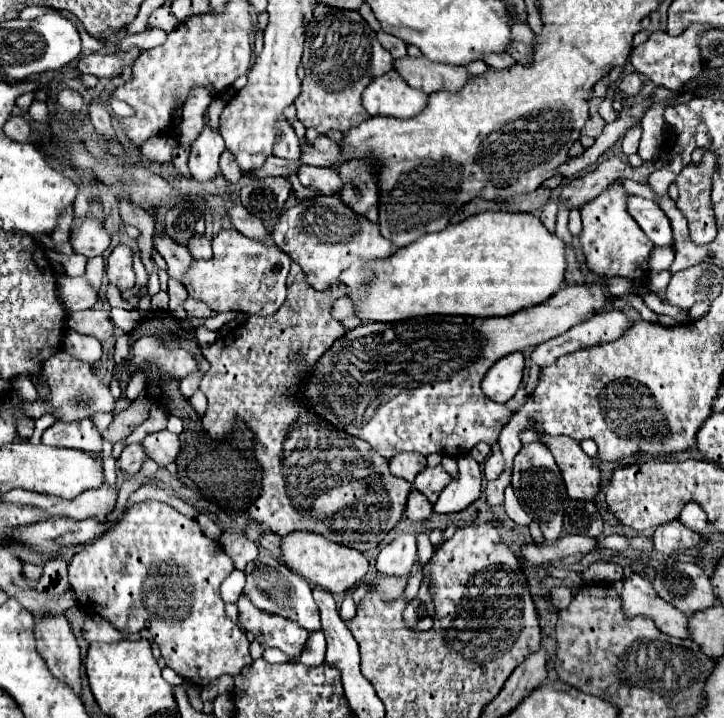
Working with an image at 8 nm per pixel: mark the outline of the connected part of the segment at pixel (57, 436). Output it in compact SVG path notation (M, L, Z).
M82 419L78 423L60 423L56 421L42 435L42 443L50 447L70 447L84 451L88 455L100 455L102 437L94 427L92 419Z

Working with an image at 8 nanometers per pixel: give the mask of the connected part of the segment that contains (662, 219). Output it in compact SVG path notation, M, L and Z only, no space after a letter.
M628 195L626 201L628 213L636 219L636 223L646 231L648 239L658 247L670 247L672 245L672 227L664 211L658 207L658 203L650 199L642 199L636 195Z

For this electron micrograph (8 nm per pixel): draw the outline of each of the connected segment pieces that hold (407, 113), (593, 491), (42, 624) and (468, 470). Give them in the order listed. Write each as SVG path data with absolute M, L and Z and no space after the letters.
M388 71L382 77L372 79L362 93L362 105L368 115L388 115L398 119L418 115L426 101L428 95L412 89L396 71Z
M540 433L538 439L554 455L570 499L592 501L600 491L600 469L596 459L588 457L580 443L570 437Z
M50 615L50 617L36 619L34 635L36 635L36 649L40 657L46 661L50 673L58 681L72 687L72 691L80 697L82 695L80 693L80 687L82 687L80 647L76 643L76 637L72 635L72 629L66 617Z
M464 455L458 459L458 467L460 467L460 479L452 481L440 493L434 505L436 513L458 513L480 497L482 487L480 465L472 459L472 455Z

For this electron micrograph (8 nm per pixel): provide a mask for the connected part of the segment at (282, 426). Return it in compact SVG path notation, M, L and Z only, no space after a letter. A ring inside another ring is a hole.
M292 263L290 273L288 273L288 297L286 297L286 303L280 307L280 311L276 311L276 315L270 315L270 317L252 315L252 317L248 317L248 321L246 321L242 327L234 329L232 333L222 335L216 343L212 343L210 347L202 349L204 359L210 363L210 371L204 373L202 383L200 383L200 391L208 397L208 411L204 413L202 425L204 425L204 429L206 429L212 437L222 437L222 435L226 435L226 433L232 431L236 417L240 417L240 419L254 431L254 435L256 435L256 459L258 459L258 463L260 463L262 469L264 469L264 479L262 479L262 495L260 495L260 497L252 503L252 507L248 509L250 521L260 523L260 525L264 525L268 531L272 531L272 533L276 533L276 535L282 535L282 537L288 535L288 533L294 531L294 529L316 531L316 533L324 535L326 539L334 541L334 543L340 543L340 545L352 547L352 549L356 549L356 551L360 551L360 553L366 553L366 551L378 547L378 545L382 543L382 537L384 537L388 531L392 531L392 529L398 527L398 521L402 519L402 513L404 513L404 509L406 509L408 493L412 491L412 483L394 477L394 475L388 471L388 461L386 461L384 457L380 457L376 451L372 451L372 447L370 447L366 441L360 441L360 439L350 437L350 435L348 435L348 437L340 437L340 433L338 433L332 425L328 425L328 423L326 423L324 419L320 419L318 415L306 411L306 407L300 403L300 397L298 397L300 387L304 387L302 381L308 377L308 371L312 371L316 359L320 359L320 355L324 355L324 351L328 351L328 347L332 347L332 343L334 343L340 335L344 335L344 327L340 325L340 321L336 321L336 319L330 317L330 311L332 311L334 301L336 301L338 297L344 297L344 295L346 295L346 291L344 291L344 287L340 287L340 283L332 283L326 291L316 291L316 289L308 287L308 283L306 283L304 273L300 271L300 267L296 267L296 263ZM356 449L358 449L358 455L362 457L362 459L358 459L358 461L356 461L356 457L354 457L354 455L356 455Z

